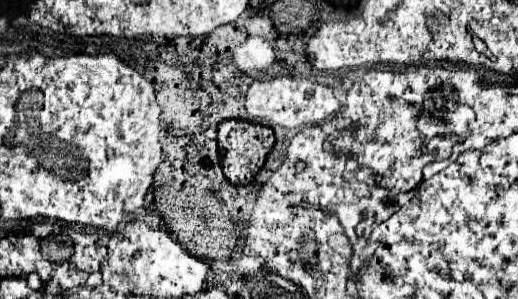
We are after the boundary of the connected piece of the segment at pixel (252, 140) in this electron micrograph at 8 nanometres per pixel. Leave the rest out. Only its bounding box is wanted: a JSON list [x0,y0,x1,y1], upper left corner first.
[218,120,274,184]

